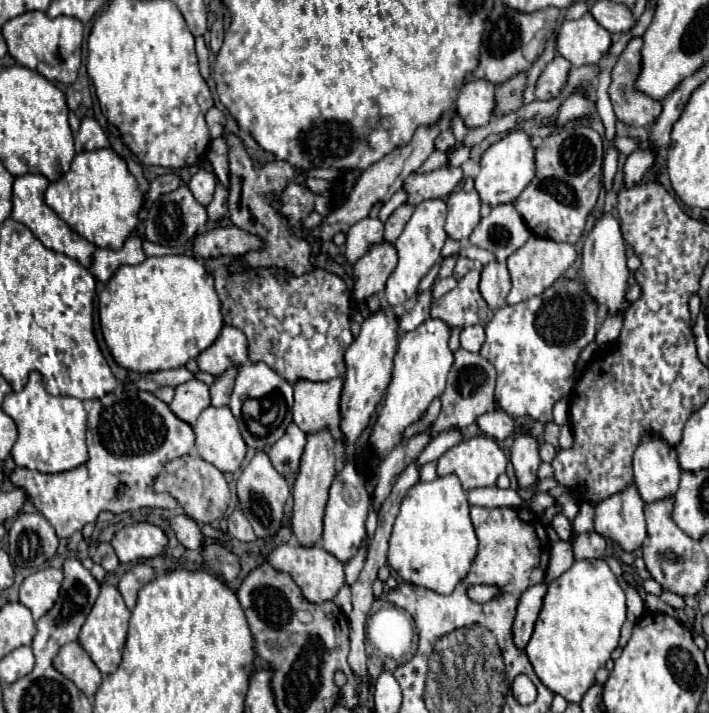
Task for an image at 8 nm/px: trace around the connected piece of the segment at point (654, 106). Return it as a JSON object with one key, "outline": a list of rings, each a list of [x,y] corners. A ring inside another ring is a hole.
{"outline":[[[641,38],[629,40],[627,48],[613,66],[611,86],[609,86],[609,98],[613,102],[615,116],[621,122],[633,126],[647,126],[661,112],[659,102],[651,100],[649,96],[633,88],[633,82],[639,76],[641,68],[641,44],[643,44]]]}

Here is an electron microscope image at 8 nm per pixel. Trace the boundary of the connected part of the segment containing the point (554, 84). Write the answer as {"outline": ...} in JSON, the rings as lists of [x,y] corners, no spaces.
{"outline":[[[555,56],[553,62],[547,64],[547,68],[543,70],[543,74],[537,80],[537,86],[535,86],[537,98],[539,100],[555,98],[561,92],[561,88],[565,86],[565,82],[567,82],[569,68],[571,68],[571,64],[565,58]]]}

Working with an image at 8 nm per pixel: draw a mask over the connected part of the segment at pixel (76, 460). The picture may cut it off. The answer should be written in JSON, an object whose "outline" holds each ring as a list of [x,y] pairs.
{"outline":[[[31,372],[25,388],[21,392],[7,394],[1,408],[15,420],[19,430],[19,440],[11,450],[11,456],[17,466],[37,470],[43,474],[57,474],[85,464],[87,412],[79,398],[51,396],[41,382],[41,374]]]}

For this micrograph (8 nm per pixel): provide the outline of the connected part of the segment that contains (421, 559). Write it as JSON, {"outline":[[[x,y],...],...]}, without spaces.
{"outline":[[[455,474],[435,478],[433,482],[417,482],[401,502],[401,510],[393,524],[389,538],[389,566],[401,576],[401,580],[423,586],[437,594],[451,594],[455,586],[465,578],[471,568],[471,562],[477,554],[477,536],[469,518],[467,492],[461,488],[461,482]]]}

